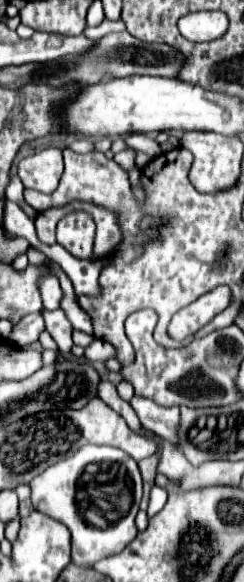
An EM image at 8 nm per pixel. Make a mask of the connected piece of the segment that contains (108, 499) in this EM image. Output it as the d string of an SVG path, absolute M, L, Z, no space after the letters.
M84 446L72 458L38 474L30 488L34 506L70 530L72 562L78 566L92 566L102 558L122 552L138 534L134 518L142 500L142 476L138 464L118 448Z

